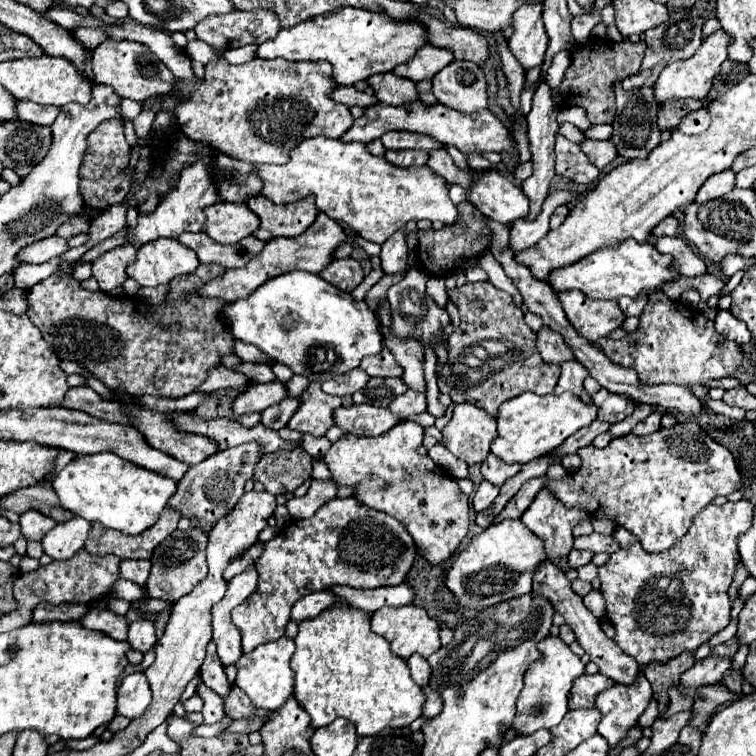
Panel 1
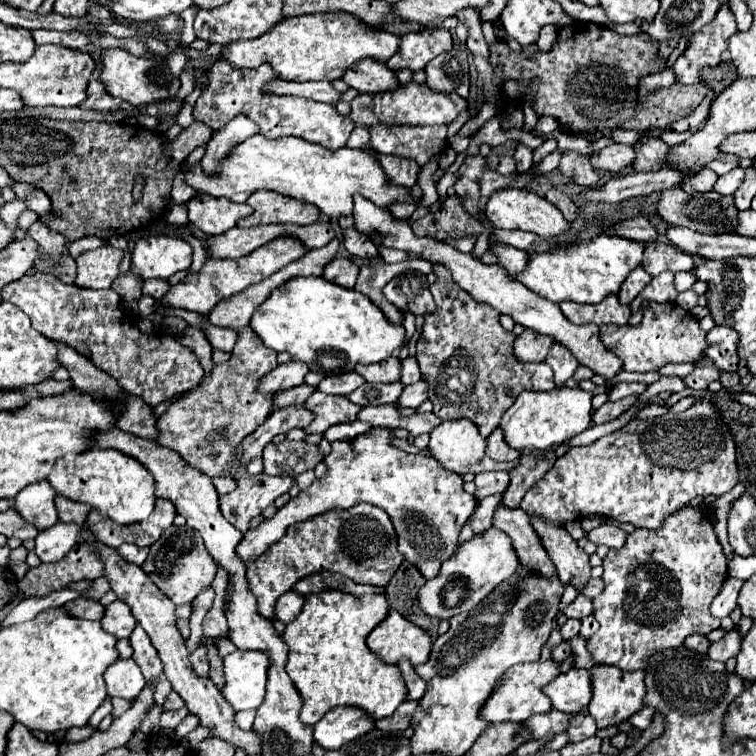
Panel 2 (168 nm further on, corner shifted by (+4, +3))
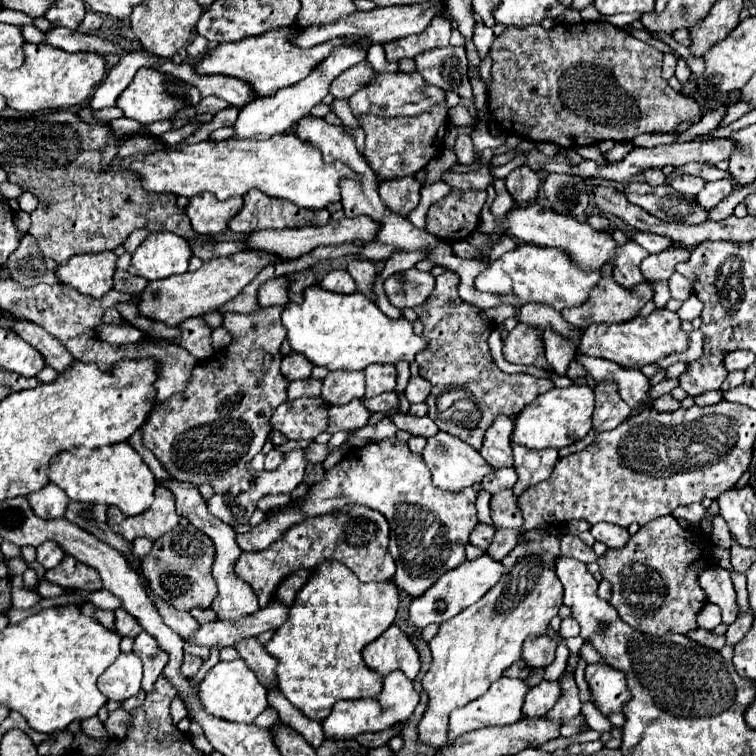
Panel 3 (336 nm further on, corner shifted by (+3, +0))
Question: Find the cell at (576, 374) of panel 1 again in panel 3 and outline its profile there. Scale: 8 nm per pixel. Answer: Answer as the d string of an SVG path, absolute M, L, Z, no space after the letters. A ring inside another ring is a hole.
M551 330L543 332L543 342L545 342L547 364L553 368L555 374L565 376L569 364L575 358L577 346L571 340L565 340L563 336L555 336L555 332L551 332Z

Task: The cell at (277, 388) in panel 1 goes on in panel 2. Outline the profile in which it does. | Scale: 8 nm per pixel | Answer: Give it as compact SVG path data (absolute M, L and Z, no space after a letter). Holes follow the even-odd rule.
M288 361L288 363L280 363L276 369L272 369L264 379L260 389L264 393L278 393L282 389L290 389L296 385L304 383L304 377L310 369L302 363L302 361Z

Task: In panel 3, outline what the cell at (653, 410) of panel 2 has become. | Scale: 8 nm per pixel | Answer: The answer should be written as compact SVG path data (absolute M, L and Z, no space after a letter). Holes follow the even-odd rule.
M669 394L653 402L653 410L657 410L657 412L675 412L677 408L679 408L679 402L673 400Z

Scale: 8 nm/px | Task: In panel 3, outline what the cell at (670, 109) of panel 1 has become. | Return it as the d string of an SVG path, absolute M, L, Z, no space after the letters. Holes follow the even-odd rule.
M563 22L551 30L543 26L505 28L491 44L489 56L493 60L493 84L487 108L505 134L515 132L525 140L551 142L559 148L573 148L573 144L589 146L603 140L625 142L643 132L673 132L679 122L691 120L701 112L691 96L673 90L663 80L663 52L609 22Z

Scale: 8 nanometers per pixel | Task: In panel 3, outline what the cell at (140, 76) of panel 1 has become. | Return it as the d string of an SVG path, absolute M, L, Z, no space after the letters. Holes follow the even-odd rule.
M139 68L139 72L135 74L135 80L121 92L117 106L123 110L127 118L137 120L141 124L151 124L157 120L169 120L175 114L175 110L187 104L197 104L199 100L201 100L201 94L191 84L183 84L183 80L165 76L153 68Z

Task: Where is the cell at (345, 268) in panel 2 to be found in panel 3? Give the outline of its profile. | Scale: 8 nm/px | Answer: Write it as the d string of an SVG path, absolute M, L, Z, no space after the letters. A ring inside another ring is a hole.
M331 270L323 276L321 280L321 286L325 290L331 290L331 292L341 292L341 294L353 294L357 288L355 288L355 280L351 278L351 274L347 270Z

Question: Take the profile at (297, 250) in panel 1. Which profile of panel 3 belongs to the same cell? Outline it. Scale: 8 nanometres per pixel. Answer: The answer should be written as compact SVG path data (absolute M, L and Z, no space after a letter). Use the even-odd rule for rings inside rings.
M243 250L231 256L213 258L205 262L197 272L185 272L179 276L169 276L165 280L149 282L147 288L141 292L139 310L143 316L151 320L165 322L167 326L179 326L183 320L191 316L201 316L207 312L215 312L227 302L231 302L241 290L267 266L275 264L277 254L259 252L259 250Z

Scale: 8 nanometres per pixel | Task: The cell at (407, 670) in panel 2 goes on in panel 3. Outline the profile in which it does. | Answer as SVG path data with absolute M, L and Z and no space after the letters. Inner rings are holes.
M395 670L383 678L383 692L373 698L373 700L339 700L331 714L323 720L323 730L325 738L331 740L345 740L345 738L355 738L365 732L381 732L385 728L391 728L397 722L405 722L415 706L419 704L419 694L413 688L413 682L403 676L403 672Z

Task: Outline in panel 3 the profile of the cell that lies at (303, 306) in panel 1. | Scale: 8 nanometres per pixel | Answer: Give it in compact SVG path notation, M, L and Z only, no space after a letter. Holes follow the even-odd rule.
M313 284L305 288L303 302L287 302L281 312L287 342L293 352L301 352L313 366L335 370L363 370L373 362L397 364L399 360L413 362L415 354L427 346L423 336L413 332L411 322L405 318L393 320L385 316L375 302L361 292L337 294Z

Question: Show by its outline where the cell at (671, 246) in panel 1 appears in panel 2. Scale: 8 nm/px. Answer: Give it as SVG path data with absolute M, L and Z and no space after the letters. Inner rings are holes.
M646 243L642 267L650 275L660 275L662 271L690 271L694 267L694 259L680 249L674 249L670 243Z

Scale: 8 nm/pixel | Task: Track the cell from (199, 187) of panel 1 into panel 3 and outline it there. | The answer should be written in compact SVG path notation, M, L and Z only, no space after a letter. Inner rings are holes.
M349 36L349 40L353 40L353 46L339 46L331 52L329 58L325 58L305 80L301 80L299 84L287 86L281 92L277 92L275 96L267 96L267 100L253 100L251 104L247 104L245 108L239 110L239 116L233 124L235 136L237 138L255 138L255 140L267 140L273 134L281 134L285 132L293 122L297 122L301 116L309 114L313 106L321 104L321 100L329 94L331 82L349 66L359 64L365 56L367 56L367 48L369 48L369 40L361 40L361 38L353 38Z

